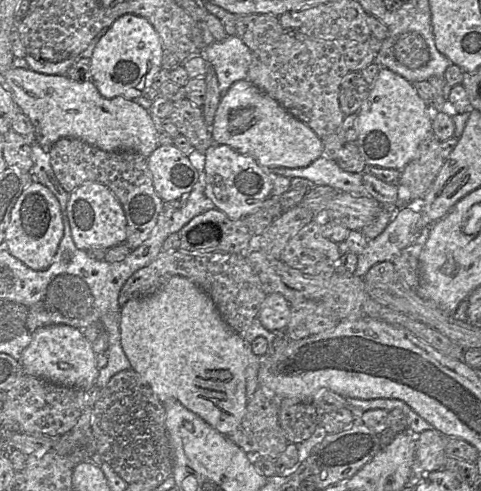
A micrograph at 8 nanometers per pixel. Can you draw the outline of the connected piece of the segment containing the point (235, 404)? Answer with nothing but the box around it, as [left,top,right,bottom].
[120,276,246,435]

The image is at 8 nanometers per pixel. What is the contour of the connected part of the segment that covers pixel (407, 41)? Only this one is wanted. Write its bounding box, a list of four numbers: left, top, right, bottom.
[394,31,430,69]

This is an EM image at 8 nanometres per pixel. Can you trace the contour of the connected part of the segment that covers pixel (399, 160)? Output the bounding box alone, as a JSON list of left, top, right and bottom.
[358,67,432,170]

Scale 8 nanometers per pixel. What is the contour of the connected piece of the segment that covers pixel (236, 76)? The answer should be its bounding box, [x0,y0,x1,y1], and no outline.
[200,35,252,95]

